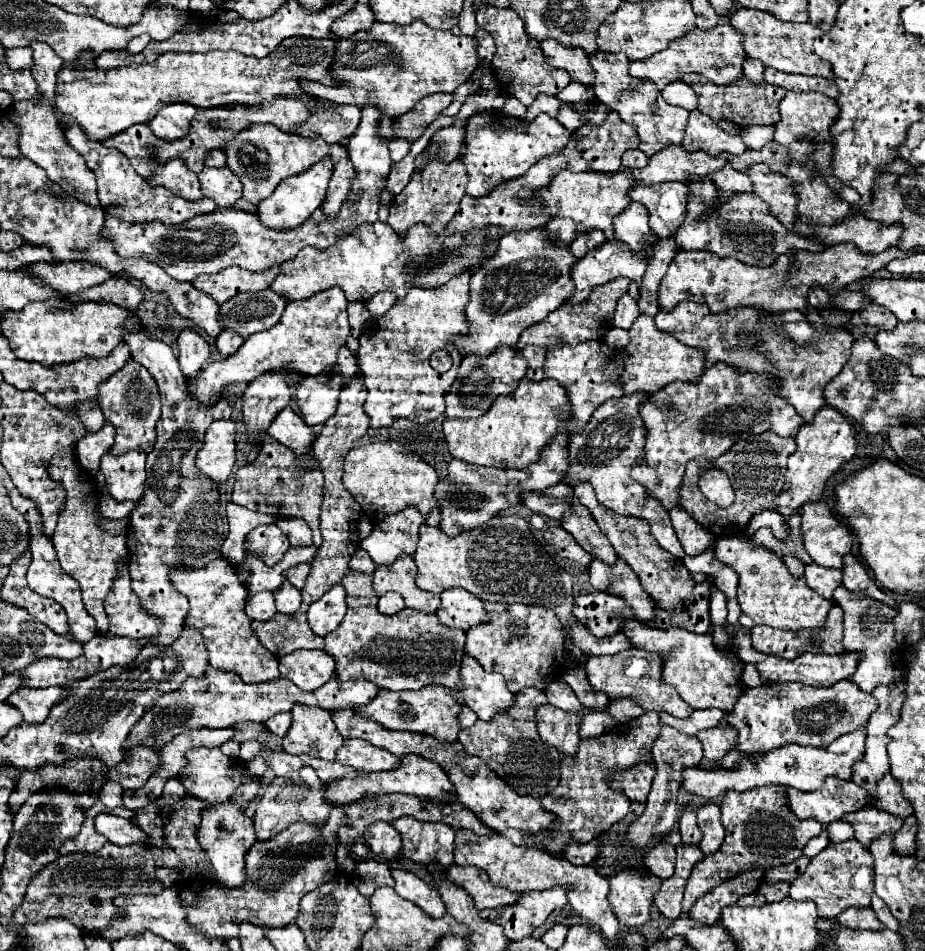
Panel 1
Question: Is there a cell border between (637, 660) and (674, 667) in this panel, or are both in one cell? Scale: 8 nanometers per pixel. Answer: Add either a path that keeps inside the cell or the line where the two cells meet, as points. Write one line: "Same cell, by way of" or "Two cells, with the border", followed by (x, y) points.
Two cells, with the border (633, 647), (667, 656), (662, 667), (664, 683), (672, 685), (678, 692), (678, 695), (695, 710)

